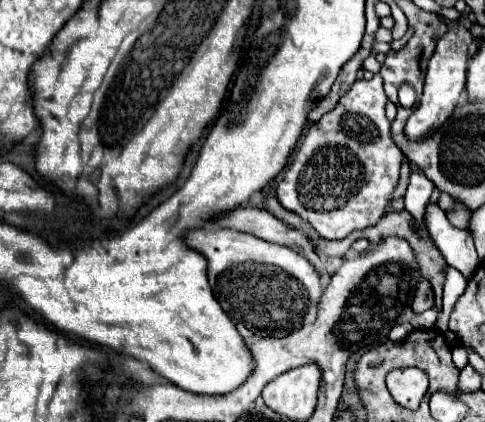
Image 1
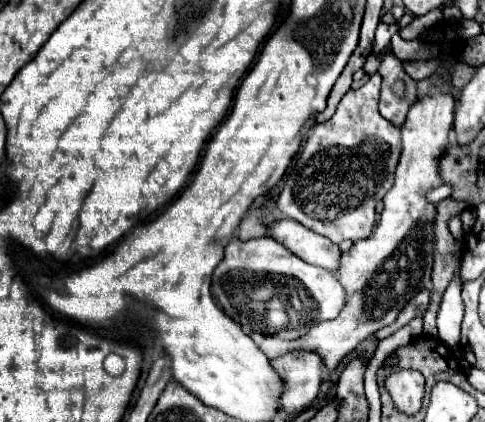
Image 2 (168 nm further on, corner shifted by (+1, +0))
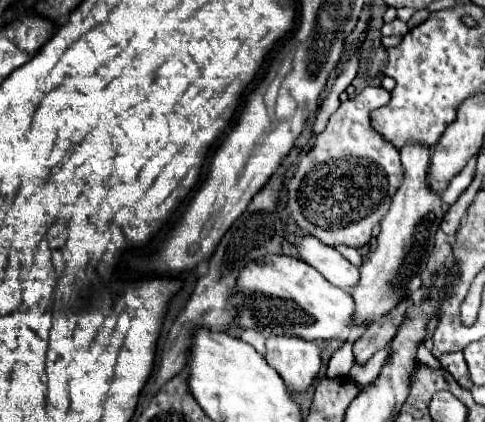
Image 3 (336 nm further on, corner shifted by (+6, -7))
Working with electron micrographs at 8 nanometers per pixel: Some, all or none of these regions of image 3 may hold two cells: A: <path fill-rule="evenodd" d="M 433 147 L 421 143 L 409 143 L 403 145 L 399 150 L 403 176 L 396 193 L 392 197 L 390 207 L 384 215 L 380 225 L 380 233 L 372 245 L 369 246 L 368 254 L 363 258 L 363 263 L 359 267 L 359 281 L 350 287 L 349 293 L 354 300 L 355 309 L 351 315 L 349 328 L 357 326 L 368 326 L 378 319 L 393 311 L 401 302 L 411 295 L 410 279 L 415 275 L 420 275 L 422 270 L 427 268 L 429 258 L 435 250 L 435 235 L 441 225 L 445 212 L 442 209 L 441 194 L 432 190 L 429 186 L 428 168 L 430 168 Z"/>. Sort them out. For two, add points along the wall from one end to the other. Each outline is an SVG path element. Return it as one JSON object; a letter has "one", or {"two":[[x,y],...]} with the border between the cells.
{"A":"one"}

